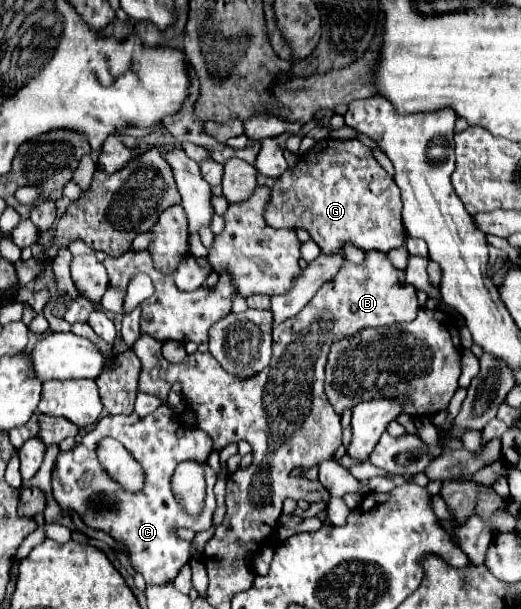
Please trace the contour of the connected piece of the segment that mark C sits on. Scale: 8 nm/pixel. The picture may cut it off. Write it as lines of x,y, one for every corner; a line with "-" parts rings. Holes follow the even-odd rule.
158,406
146,418
140,418
136,414
106,416
96,424
92,432
88,432
82,438
82,442
76,448
58,454
52,470
52,498
58,502
64,516
68,516
70,512
78,512
78,516
88,528
102,530
110,534
114,540
122,542
130,556
132,568
144,576
148,586
160,586
172,582
182,570
182,566
190,560
190,542
180,540
176,530
208,530
212,526
212,514
216,508
212,488
216,484
216,474
206,464
210,450
212,440
208,438
208,434
204,434
198,428
188,428
180,424
168,406
-
104,434
122,442
122,446
126,446
126,450
134,454
134,460
142,466
146,478
144,490
104,490
104,466
96,458
96,448
-
188,458
200,460
204,464
206,474
206,502
204,510
196,516
186,514
182,504
172,494
170,486
174,468

